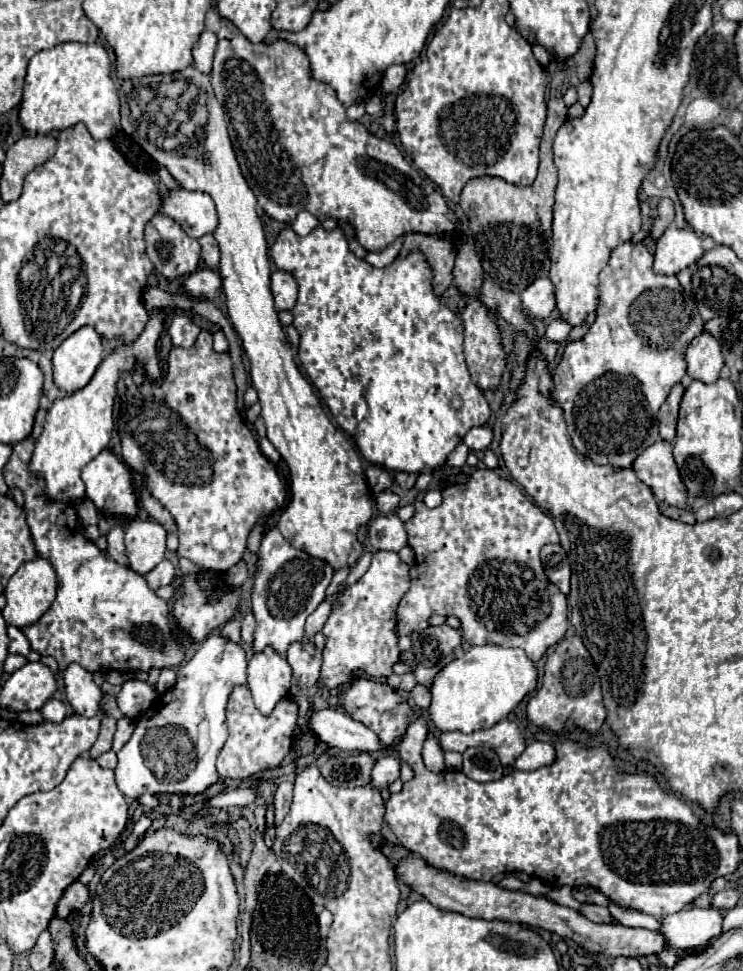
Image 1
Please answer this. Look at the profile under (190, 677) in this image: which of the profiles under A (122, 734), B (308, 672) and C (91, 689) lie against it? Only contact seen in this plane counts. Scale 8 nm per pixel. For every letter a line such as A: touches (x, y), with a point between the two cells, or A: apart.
A: touches (129, 739)
B: apart
C: apart

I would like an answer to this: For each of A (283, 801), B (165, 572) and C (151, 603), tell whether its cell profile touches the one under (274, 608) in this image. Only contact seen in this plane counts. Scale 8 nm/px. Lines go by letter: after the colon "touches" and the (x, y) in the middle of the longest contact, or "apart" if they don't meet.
A: apart
B: apart
C: apart

